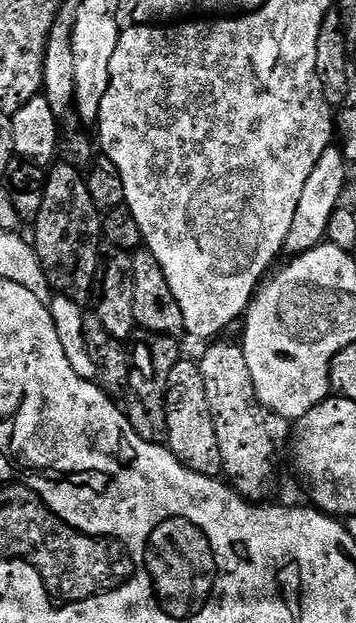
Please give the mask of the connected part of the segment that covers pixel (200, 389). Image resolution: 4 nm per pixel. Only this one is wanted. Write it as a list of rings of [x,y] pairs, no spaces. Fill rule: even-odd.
[[[188,360],[174,364],[174,372],[170,372],[166,380],[167,445],[187,470],[215,478],[223,471],[224,465],[218,448],[218,436],[214,432],[214,420],[210,416],[210,404],[200,402],[200,398],[206,398],[206,380],[202,380],[199,365]],[[188,398],[192,398],[192,402],[188,402]]]

